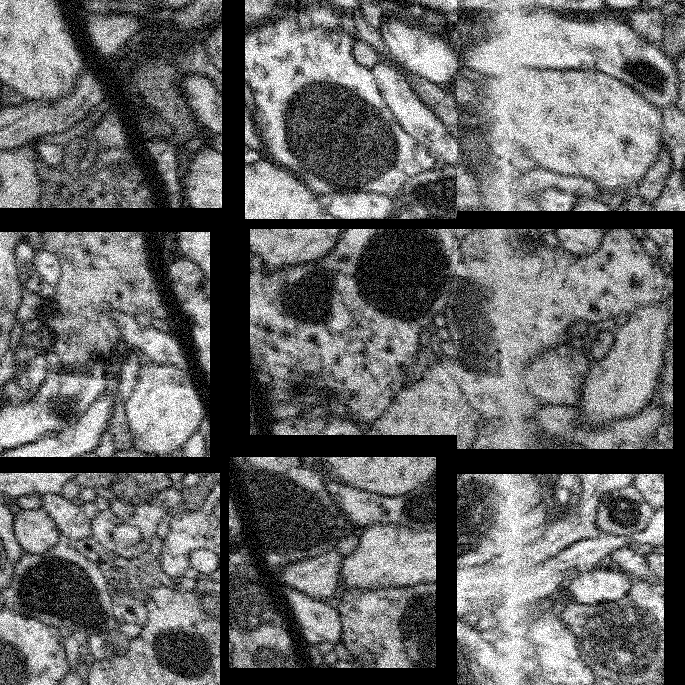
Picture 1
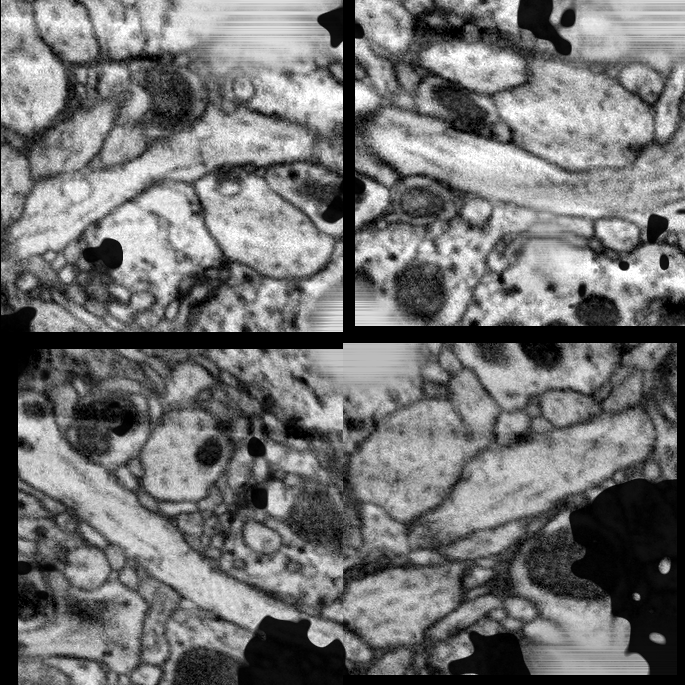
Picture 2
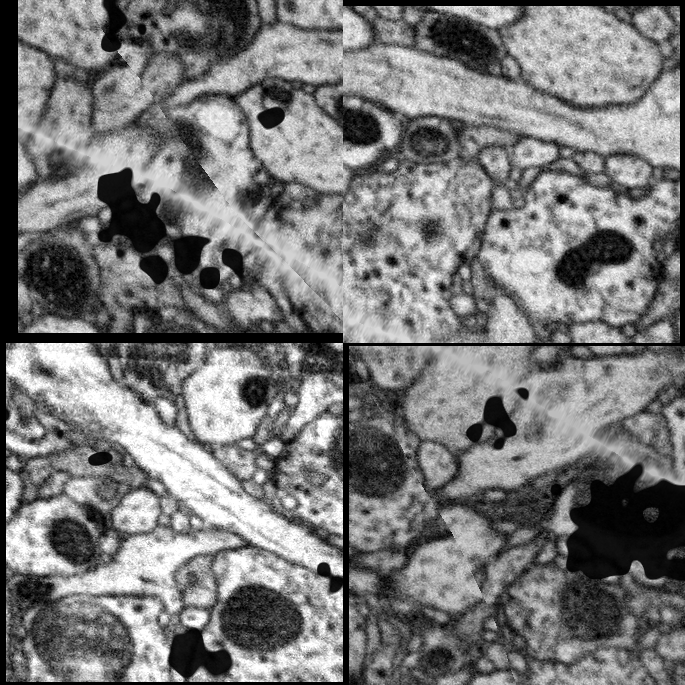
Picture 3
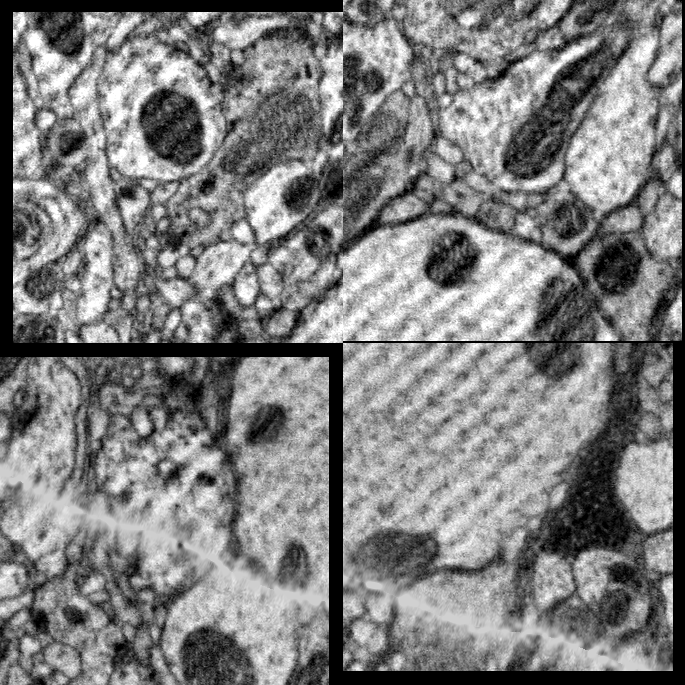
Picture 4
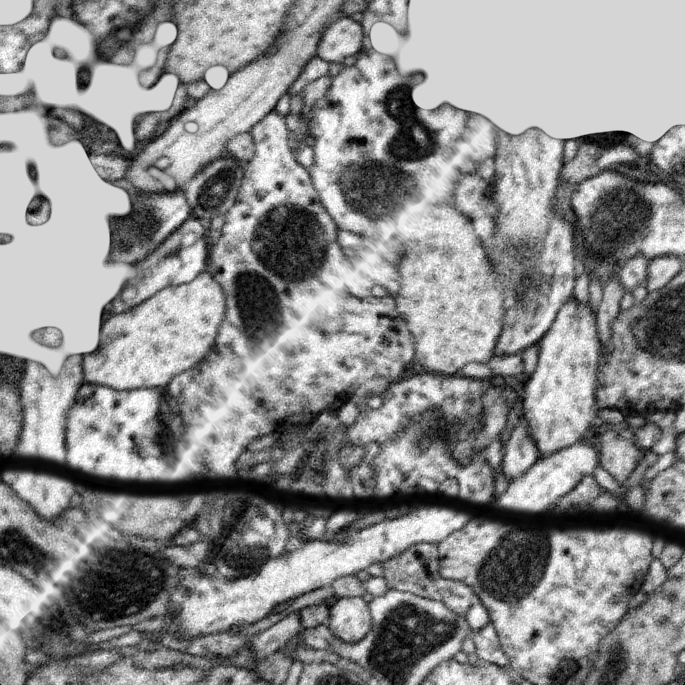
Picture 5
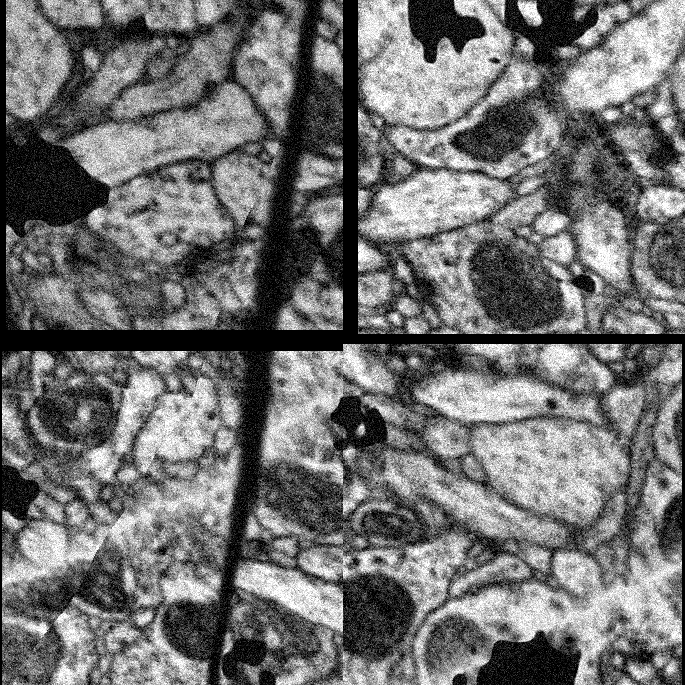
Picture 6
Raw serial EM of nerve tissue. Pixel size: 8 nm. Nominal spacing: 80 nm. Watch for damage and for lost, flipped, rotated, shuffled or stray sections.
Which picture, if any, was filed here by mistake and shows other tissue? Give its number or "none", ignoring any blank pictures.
4

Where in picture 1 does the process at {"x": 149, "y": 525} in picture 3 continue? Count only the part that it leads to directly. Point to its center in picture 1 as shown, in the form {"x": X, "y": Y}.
{"x": 35, "y": 530}

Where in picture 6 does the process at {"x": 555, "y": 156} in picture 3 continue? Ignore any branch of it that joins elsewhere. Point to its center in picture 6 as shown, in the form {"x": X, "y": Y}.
{"x": 304, "y": 306}

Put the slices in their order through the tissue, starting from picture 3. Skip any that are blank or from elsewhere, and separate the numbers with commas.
3, 2, 5, 6, 1

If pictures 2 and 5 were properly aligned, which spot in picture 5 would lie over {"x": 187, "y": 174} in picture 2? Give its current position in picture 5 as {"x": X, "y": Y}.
{"x": 68, "y": 387}

